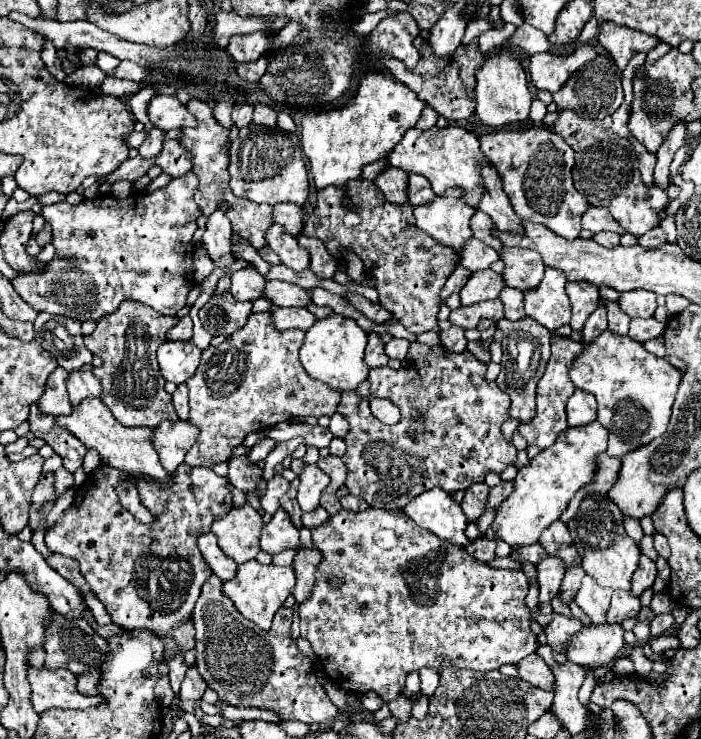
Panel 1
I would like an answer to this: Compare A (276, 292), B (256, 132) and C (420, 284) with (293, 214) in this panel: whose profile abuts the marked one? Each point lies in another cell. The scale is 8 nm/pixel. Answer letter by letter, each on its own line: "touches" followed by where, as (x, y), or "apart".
A: apart
B: touches (288, 202)
C: touches (302, 223)

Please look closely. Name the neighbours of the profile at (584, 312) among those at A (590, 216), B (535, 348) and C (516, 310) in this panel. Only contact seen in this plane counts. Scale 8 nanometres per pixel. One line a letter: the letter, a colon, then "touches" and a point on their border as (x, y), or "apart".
A: apart
B: apart
C: apart

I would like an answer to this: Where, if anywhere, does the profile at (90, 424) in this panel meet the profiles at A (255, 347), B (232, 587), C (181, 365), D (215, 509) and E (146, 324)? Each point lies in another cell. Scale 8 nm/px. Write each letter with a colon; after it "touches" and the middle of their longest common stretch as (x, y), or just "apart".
A: apart
B: apart
C: apart
D: touches (141, 478)
E: touches (119, 419)

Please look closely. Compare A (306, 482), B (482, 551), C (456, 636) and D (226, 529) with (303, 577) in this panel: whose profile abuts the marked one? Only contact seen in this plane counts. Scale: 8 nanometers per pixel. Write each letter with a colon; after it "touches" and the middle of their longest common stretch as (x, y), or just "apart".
A: apart
B: apart
C: touches (315, 575)
D: apart

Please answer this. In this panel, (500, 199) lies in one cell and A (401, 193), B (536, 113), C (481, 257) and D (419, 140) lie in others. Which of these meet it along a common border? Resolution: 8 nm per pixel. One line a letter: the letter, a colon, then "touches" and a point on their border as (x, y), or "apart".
A: apart
B: apart
C: apart
D: touches (482, 183)

